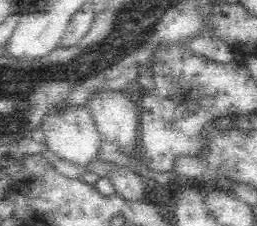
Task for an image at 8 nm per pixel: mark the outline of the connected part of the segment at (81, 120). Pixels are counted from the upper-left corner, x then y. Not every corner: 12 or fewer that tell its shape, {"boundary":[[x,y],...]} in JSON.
{"boundary":[[87,105],[43,120],[49,151],[81,170],[103,141]]}

